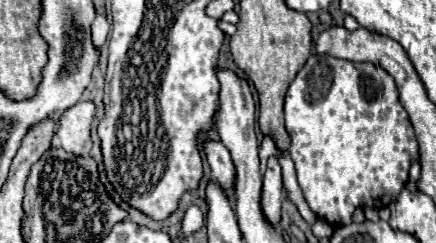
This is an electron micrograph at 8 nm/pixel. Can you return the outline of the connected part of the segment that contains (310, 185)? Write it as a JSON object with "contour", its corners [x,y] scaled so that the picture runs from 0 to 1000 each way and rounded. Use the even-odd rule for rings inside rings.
{"contour":[[[716,218],[683,292],[656,383],[651,432],[656,539],[665,556],[665,646],[679,679],[683,753],[711,860],[748,918],[780,934],[807,918],[817,852],[890,852],[936,745],[945,654],[959,654],[959,597],[931,449],[913,407],[904,325],[853,259],[807,259],[794,243],[752,243]]]}

